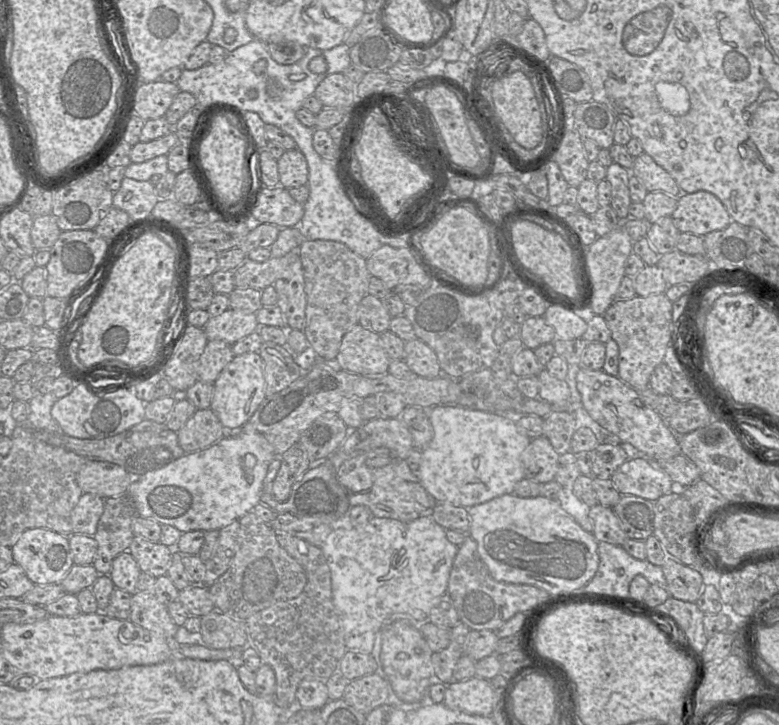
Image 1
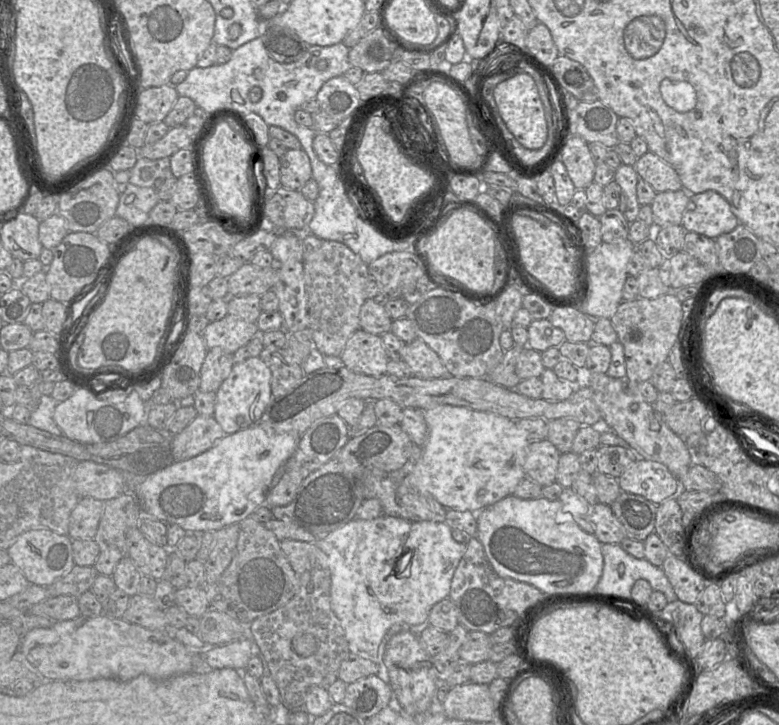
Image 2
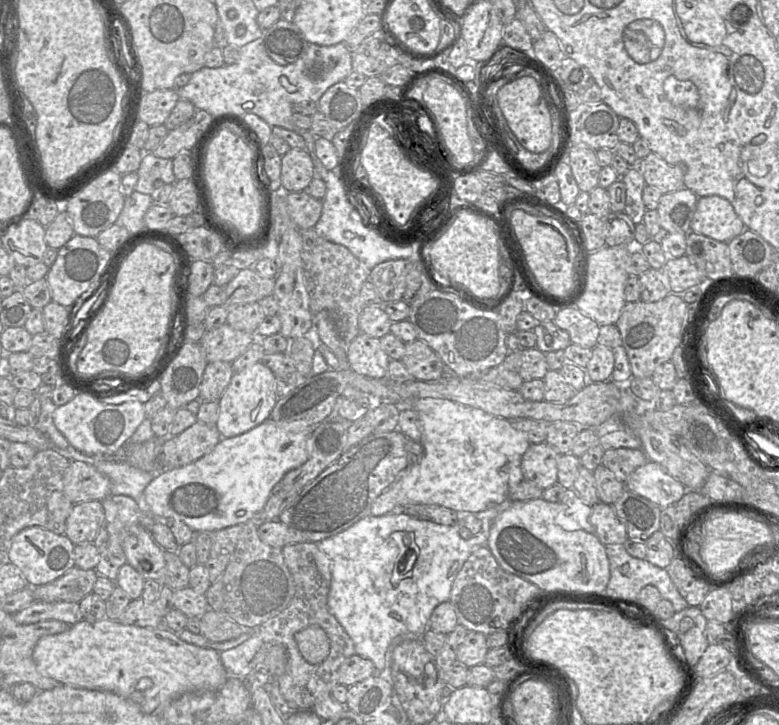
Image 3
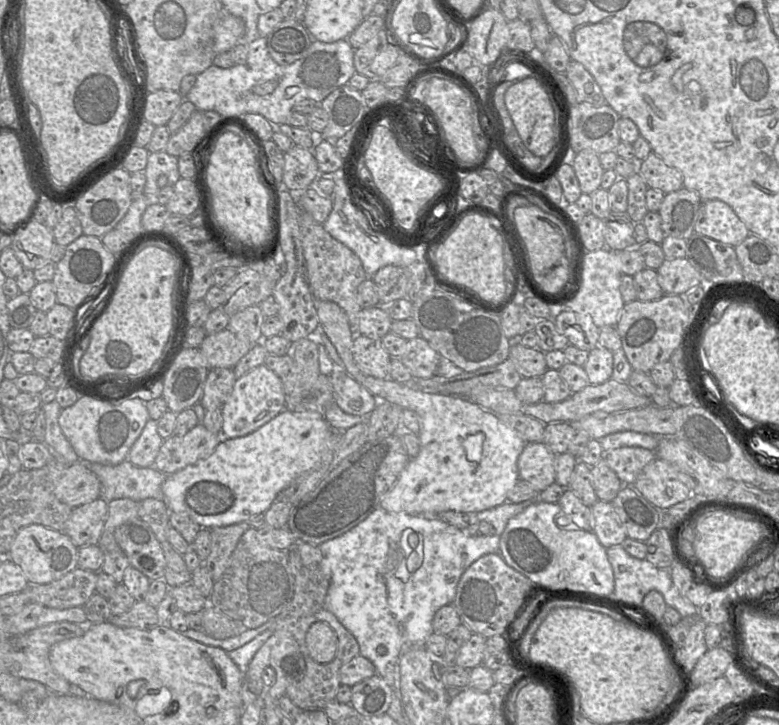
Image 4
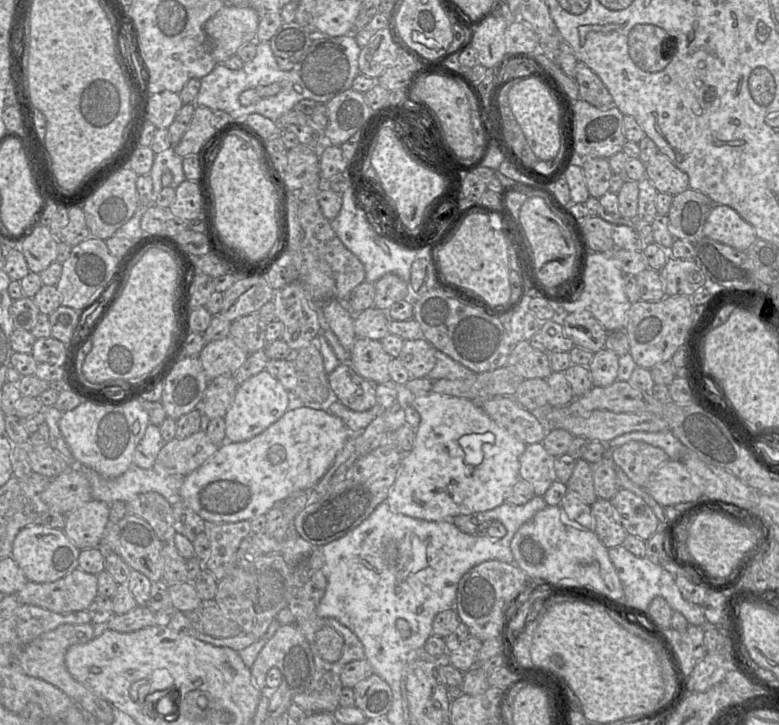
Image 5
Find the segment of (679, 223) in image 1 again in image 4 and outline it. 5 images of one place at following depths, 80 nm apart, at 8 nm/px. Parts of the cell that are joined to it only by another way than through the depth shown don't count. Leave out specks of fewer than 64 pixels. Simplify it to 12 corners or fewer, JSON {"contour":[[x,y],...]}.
{"contour":[[703,201],[694,232],[732,247],[750,234],[732,208]]}

